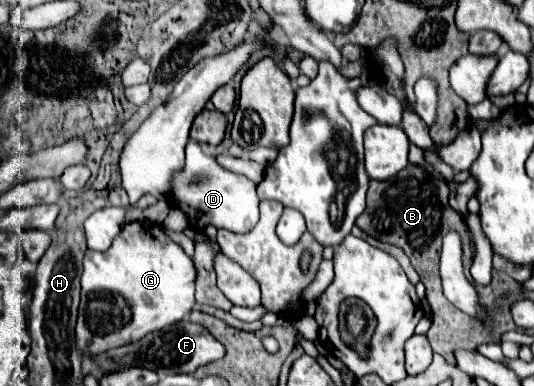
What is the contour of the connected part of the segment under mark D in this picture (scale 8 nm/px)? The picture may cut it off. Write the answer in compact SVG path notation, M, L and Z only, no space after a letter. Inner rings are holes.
M196 142L186 146L186 164L172 180L172 202L182 208L190 222L190 212L196 212L196 226L204 228L212 224L216 228L226 228L232 232L250 232L258 220L258 196L256 184L246 176L224 170L216 164L212 154L200 150ZM192 158L198 158L192 166Z

